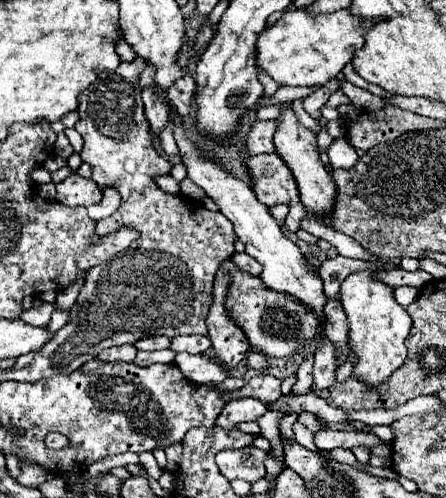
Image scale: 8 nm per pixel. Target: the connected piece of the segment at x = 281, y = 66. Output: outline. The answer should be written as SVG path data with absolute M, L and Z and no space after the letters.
M301 8L287 10L273 26L265 28L257 38L257 68L269 74L279 86L313 86L313 84L325 84L331 78L335 78L347 62L351 62L355 44L357 48L365 42L365 32L371 28L371 20L361 20L357 16L351 16L349 10L337 10L331 14L307 14Z

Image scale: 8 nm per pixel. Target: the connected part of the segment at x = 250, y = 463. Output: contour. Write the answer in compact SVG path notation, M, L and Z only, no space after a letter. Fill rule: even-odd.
M247 446L241 450L219 452L215 456L215 462L227 480L241 478L247 482L257 482L267 472L265 458L267 458L267 452L263 452L255 446Z

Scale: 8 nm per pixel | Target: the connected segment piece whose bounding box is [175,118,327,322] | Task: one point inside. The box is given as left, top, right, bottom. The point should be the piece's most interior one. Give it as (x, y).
(284, 270)

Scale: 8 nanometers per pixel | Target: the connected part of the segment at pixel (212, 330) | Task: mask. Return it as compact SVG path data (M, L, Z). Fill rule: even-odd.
M219 270L215 276L215 292L207 316L207 328L219 362L231 370L245 358L245 352L249 350L249 342L243 330L239 330L239 326L231 322L231 318L227 316L227 310L223 306L227 294L225 286L229 286L229 276L223 270Z

